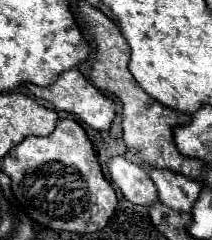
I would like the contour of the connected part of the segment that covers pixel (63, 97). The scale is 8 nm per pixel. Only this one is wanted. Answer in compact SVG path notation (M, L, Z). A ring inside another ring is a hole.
M71 69L71 71L65 71L53 85L49 87L39 87L39 85L27 85L27 89L37 97L37 99L43 99L47 103L51 103L55 109L61 109L61 111L69 111L69 113L75 113L77 117L81 117L89 127L93 129L109 129L111 121L115 119L115 103L113 99L105 97L91 81L87 81L79 69Z

